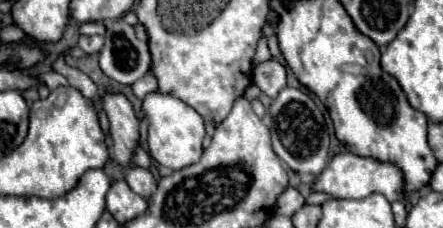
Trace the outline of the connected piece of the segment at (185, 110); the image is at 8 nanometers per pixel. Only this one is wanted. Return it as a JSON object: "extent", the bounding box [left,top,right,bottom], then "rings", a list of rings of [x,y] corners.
{"extent":[144,93,204,169],"rings":[[[150,93],[144,99],[144,115],[150,121],[148,127],[148,149],[154,161],[170,169],[184,169],[202,157],[204,119],[184,101],[164,93]]]}

